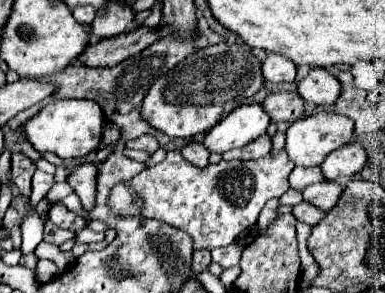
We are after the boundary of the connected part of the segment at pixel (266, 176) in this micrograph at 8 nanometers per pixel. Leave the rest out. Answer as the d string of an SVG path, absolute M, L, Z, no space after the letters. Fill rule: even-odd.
M169 151L159 165L147 167L129 181L119 181L109 193L107 209L117 217L143 215L161 219L189 233L195 249L215 249L235 243L241 231L257 223L263 205L289 189L287 177L293 167L285 151L253 161L221 159L203 169L185 161L179 151Z

